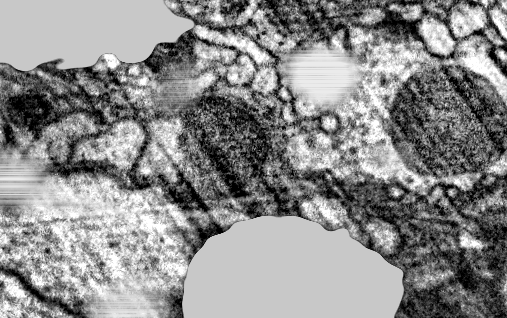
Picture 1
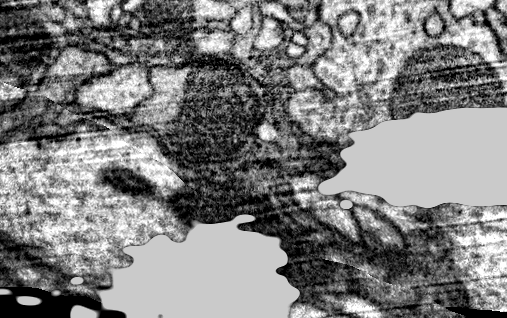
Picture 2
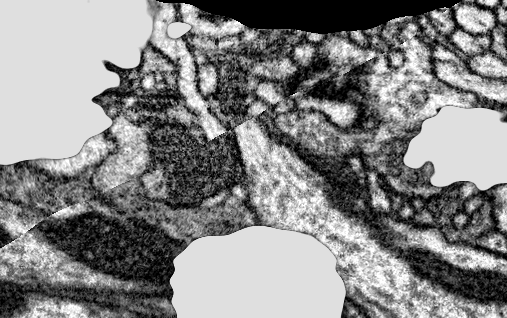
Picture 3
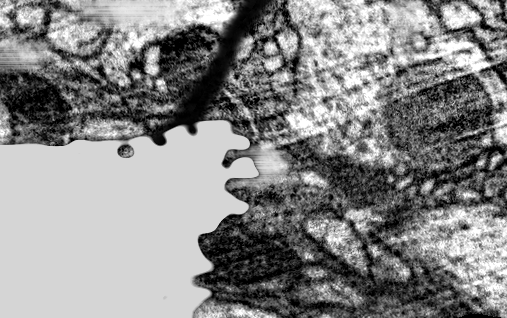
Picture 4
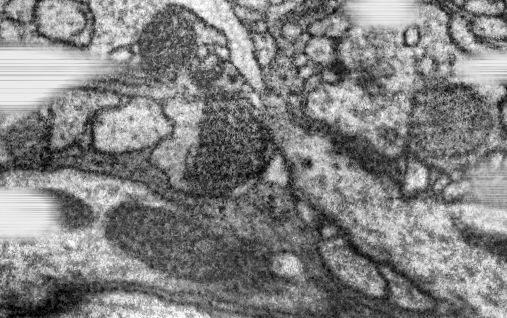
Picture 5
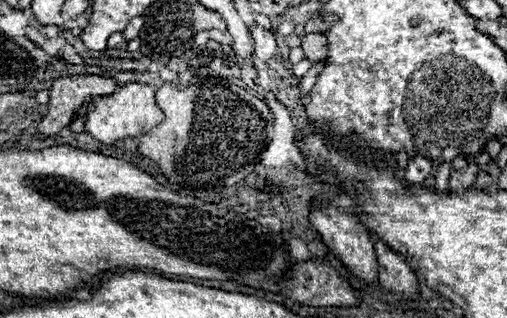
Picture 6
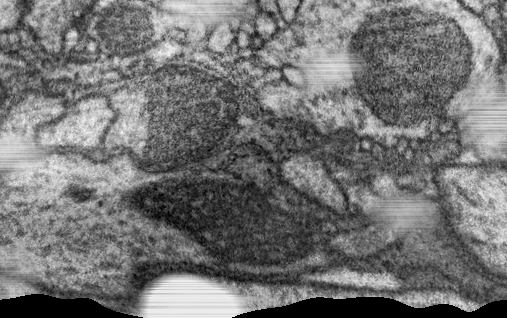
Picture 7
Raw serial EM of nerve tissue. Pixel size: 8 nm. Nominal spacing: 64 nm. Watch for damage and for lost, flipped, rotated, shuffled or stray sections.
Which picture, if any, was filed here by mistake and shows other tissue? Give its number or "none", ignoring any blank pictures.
none

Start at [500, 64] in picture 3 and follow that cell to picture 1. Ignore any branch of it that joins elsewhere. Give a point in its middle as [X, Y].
[465, 19]

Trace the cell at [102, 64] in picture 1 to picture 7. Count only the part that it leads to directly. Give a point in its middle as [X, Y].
[72, 37]

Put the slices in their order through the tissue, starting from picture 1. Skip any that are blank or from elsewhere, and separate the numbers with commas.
1, 7, 2, 4, 6, 5, 3

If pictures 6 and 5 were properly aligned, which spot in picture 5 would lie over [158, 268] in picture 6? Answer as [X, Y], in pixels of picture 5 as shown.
[155, 286]

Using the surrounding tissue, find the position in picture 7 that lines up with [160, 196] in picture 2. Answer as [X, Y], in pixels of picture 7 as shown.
[104, 197]

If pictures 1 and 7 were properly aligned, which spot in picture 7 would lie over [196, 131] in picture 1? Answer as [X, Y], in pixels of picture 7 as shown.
[157, 101]

